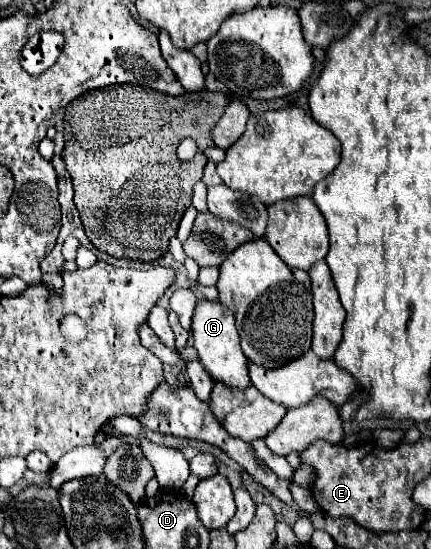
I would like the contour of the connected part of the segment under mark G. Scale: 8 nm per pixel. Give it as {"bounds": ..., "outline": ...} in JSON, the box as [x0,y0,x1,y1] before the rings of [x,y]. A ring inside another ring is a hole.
{"bounds":[193,301,251,389],"outline":[[[199,301],[195,315],[193,315],[193,347],[199,355],[201,365],[205,367],[207,375],[213,381],[223,383],[229,389],[247,389],[251,385],[249,379],[249,361],[245,361],[245,355],[239,345],[239,333],[235,329],[235,317],[229,309],[225,309],[217,301]]]}

